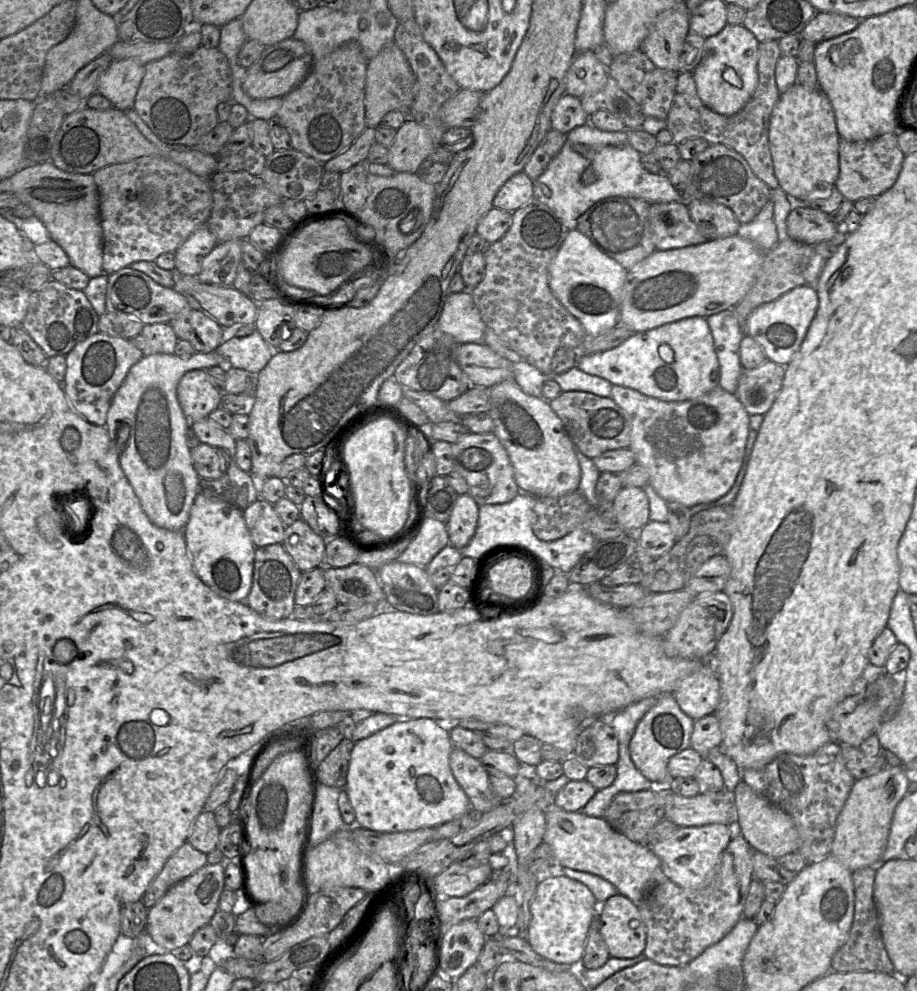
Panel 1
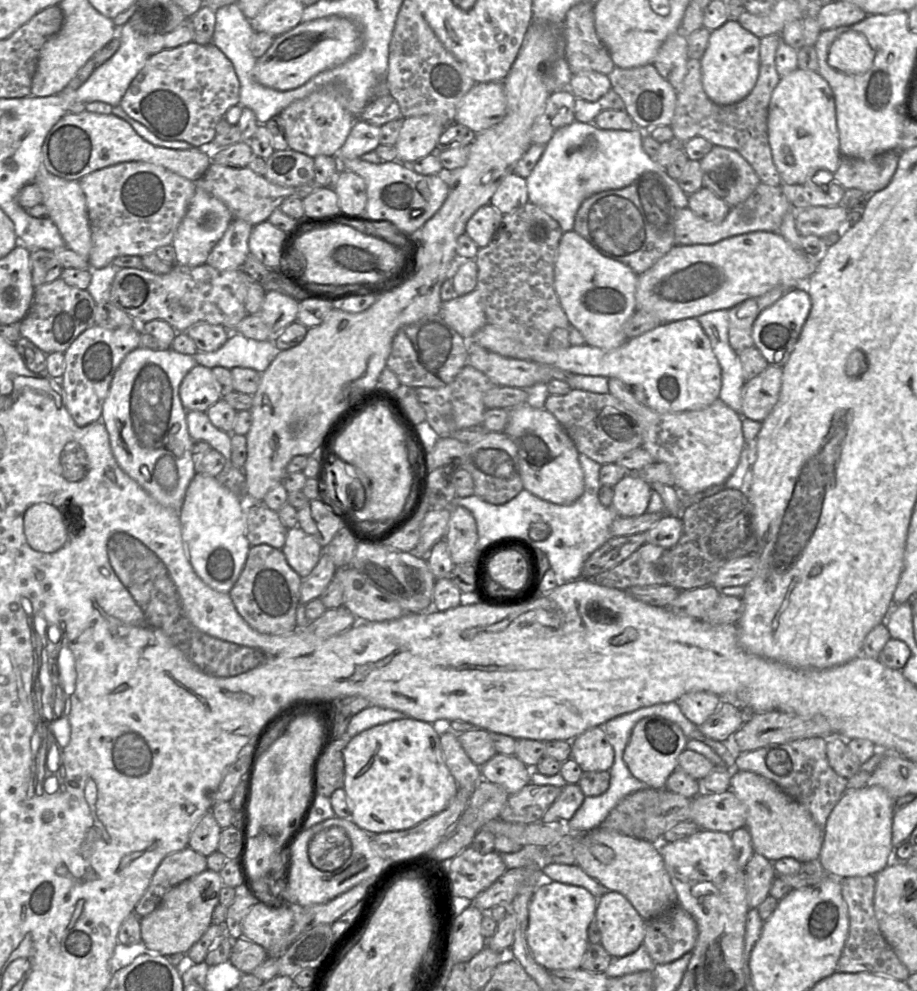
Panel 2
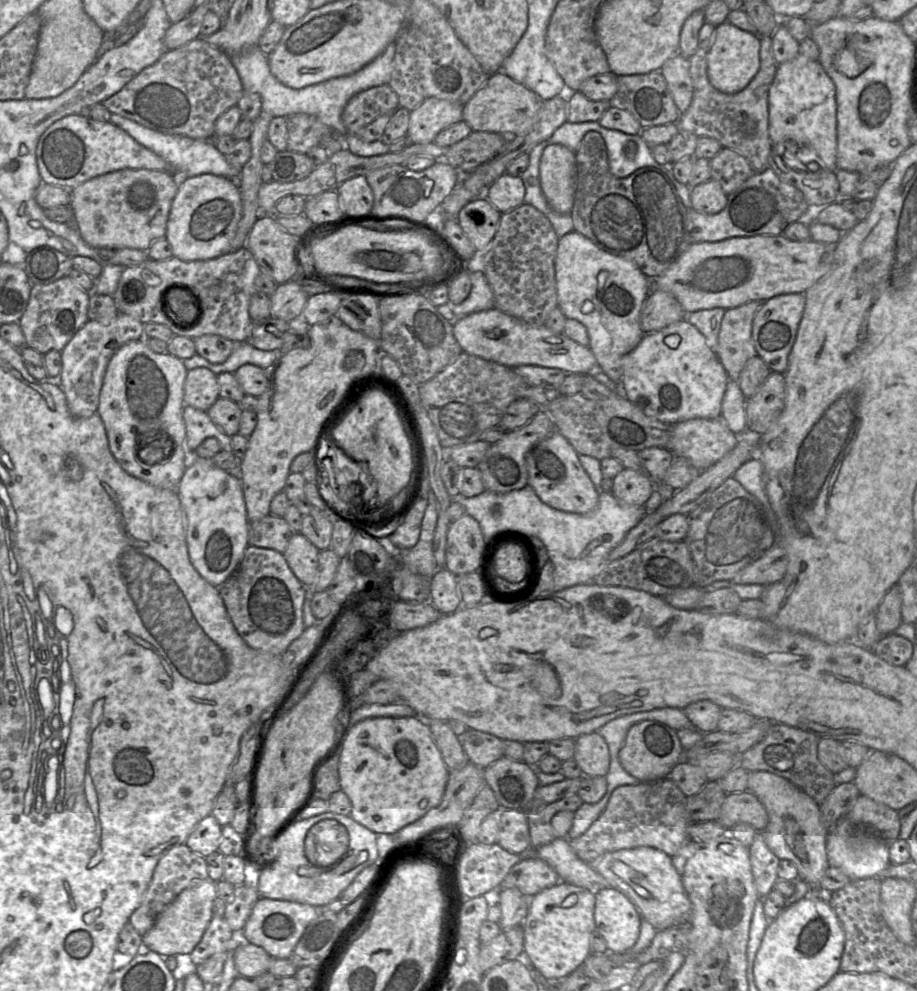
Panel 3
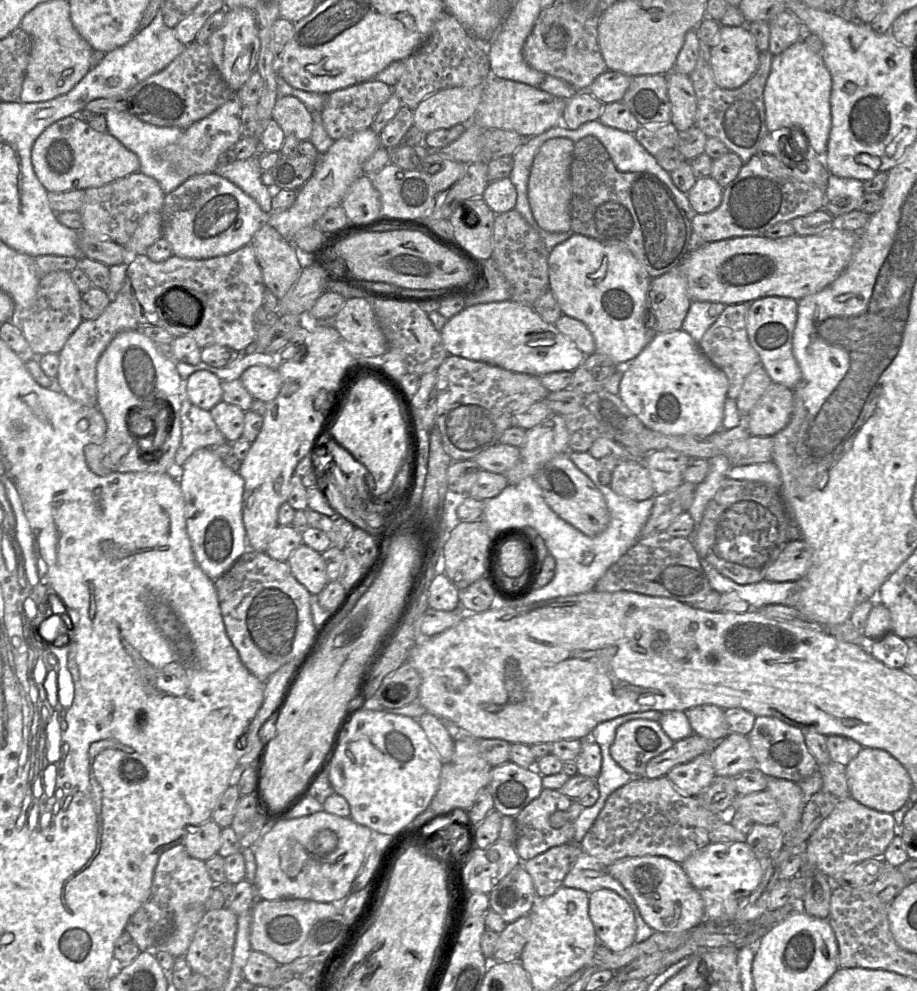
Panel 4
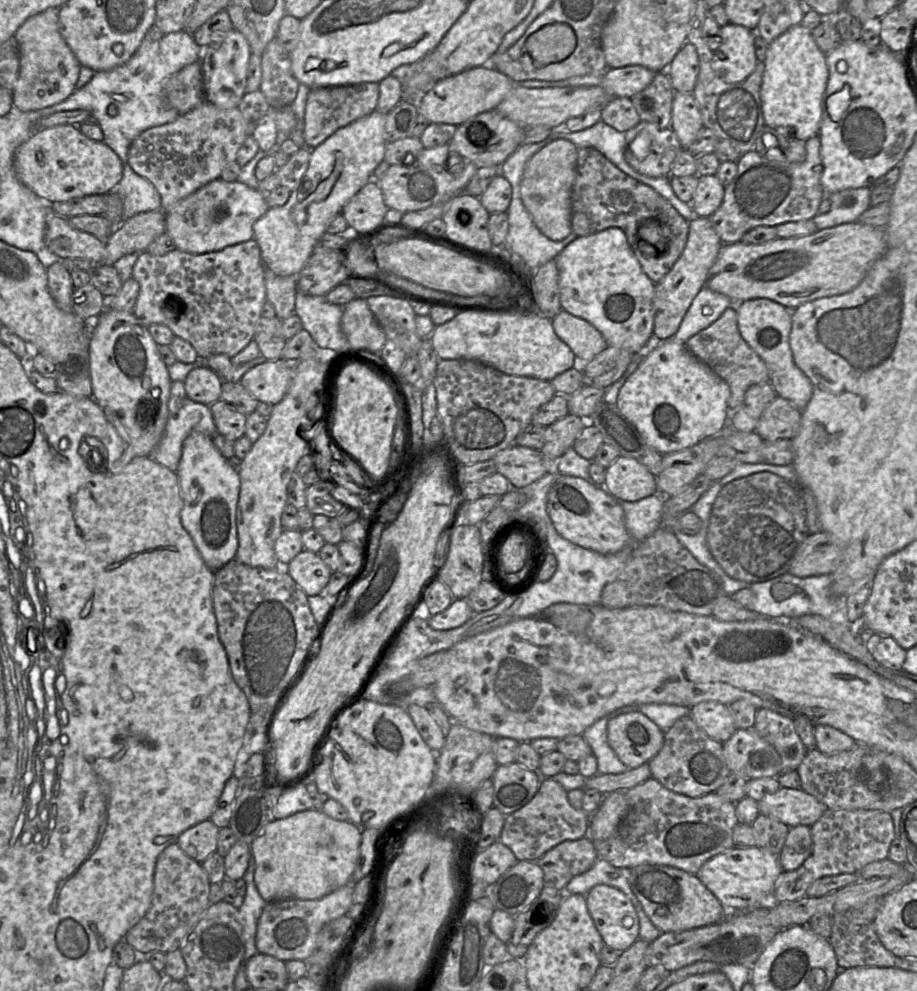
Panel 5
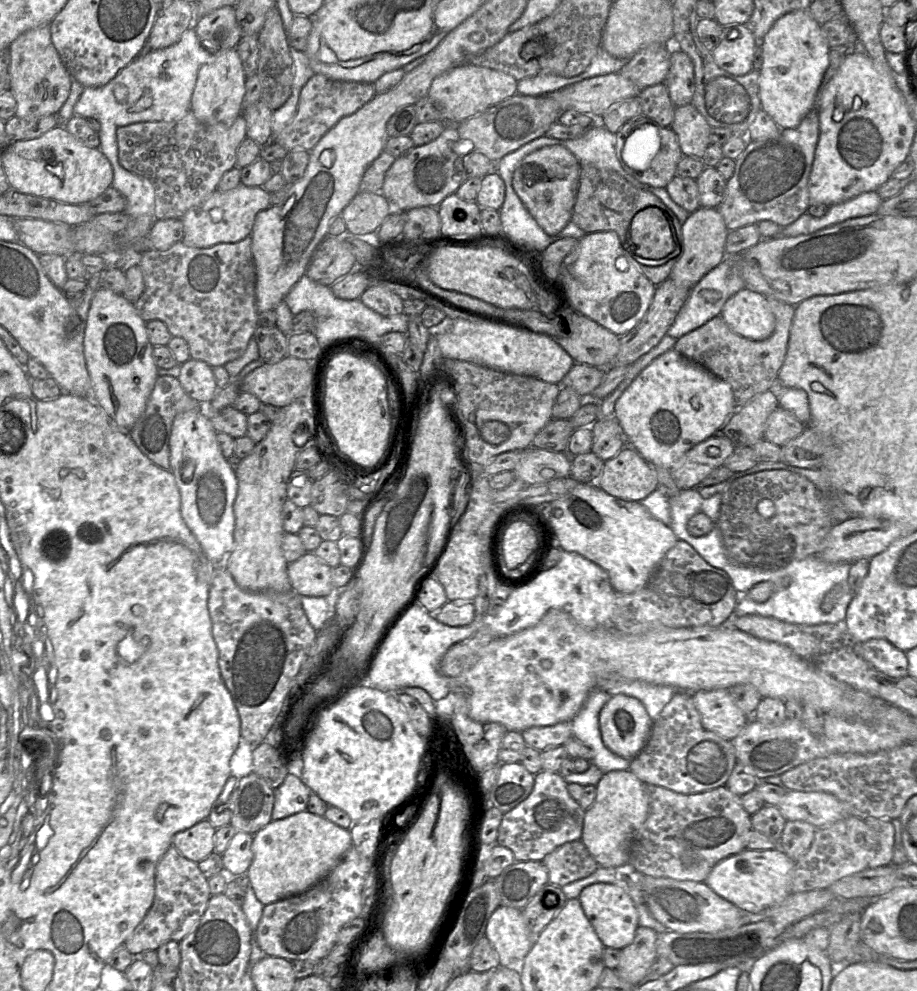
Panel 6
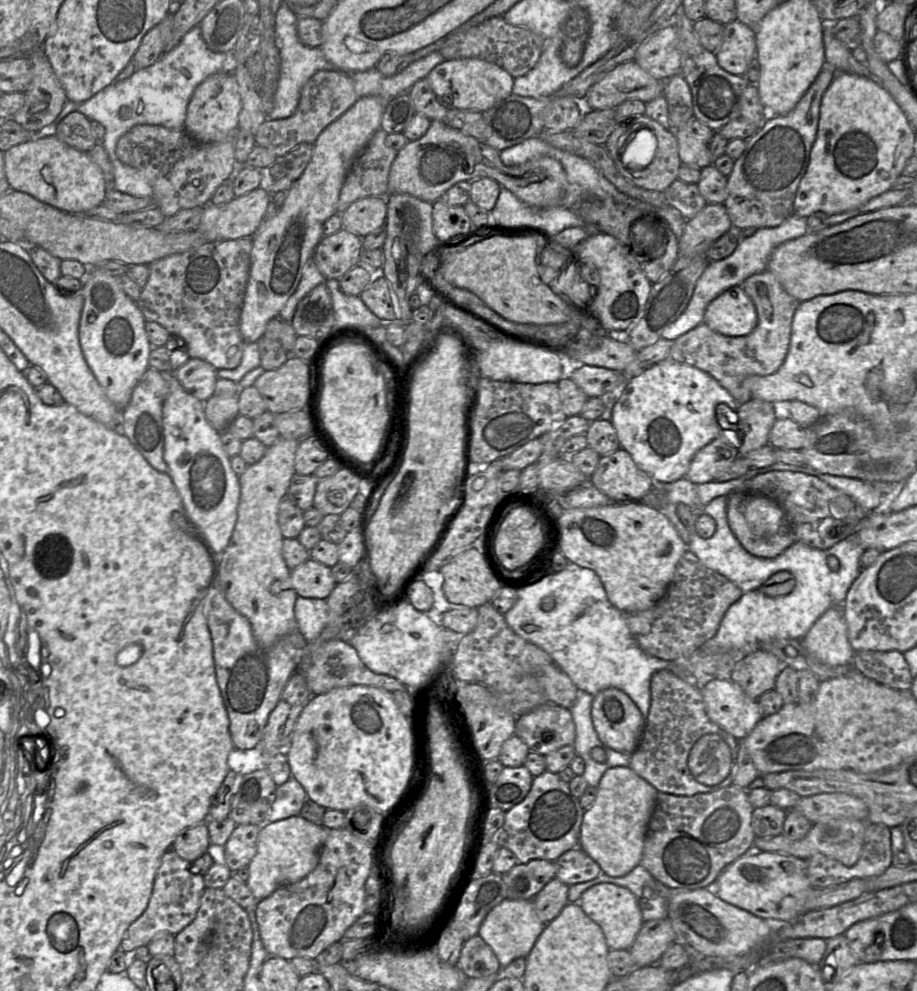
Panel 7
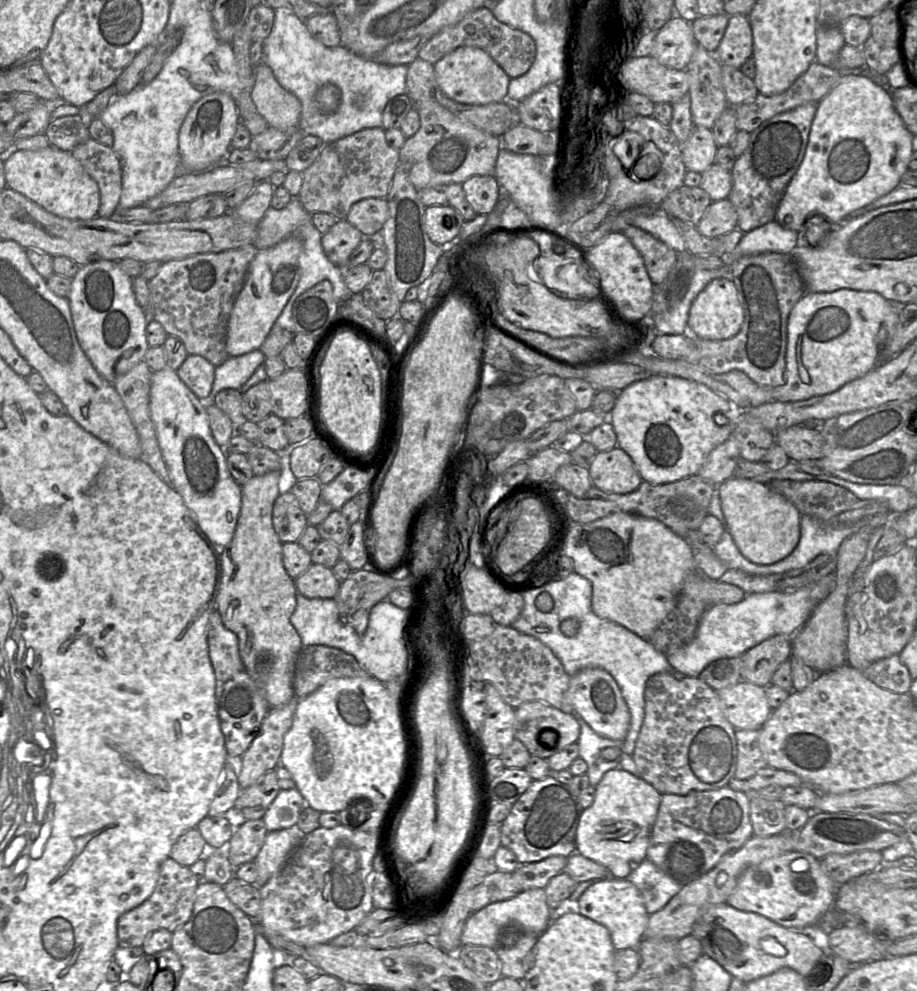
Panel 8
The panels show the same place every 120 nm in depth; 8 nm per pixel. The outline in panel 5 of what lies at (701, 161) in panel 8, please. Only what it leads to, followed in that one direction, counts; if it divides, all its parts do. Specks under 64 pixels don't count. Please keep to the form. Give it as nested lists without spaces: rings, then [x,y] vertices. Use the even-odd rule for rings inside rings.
[[[675,92],[670,128],[677,135],[683,149],[687,149],[694,142],[702,127],[701,111],[693,92]]]

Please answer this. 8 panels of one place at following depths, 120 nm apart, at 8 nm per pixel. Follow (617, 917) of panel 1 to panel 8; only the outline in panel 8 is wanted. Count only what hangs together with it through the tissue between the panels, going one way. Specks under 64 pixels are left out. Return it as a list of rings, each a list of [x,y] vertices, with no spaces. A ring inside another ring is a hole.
[[[602,879],[591,885],[571,908],[608,929],[616,951],[635,949],[645,937],[650,915],[637,887],[626,879]]]

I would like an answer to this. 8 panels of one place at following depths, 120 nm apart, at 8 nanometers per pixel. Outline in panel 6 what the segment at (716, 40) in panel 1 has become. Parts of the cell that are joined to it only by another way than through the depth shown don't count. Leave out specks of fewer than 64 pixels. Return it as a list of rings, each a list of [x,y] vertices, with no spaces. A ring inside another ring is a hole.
[[[731,23],[722,27],[721,40],[711,52],[721,69],[735,76],[743,76],[753,70],[758,42],[746,25]],[[732,30],[738,31],[738,37],[728,40],[727,35]]]

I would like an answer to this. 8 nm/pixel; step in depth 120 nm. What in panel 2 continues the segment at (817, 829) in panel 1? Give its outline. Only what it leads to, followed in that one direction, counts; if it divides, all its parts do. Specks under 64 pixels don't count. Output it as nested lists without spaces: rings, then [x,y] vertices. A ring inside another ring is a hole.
[[[823,737],[805,738],[743,752],[735,759],[734,768],[737,771],[754,772],[774,782],[806,807],[823,831],[828,816],[847,788],[847,779],[838,775],[827,761],[826,740]]]

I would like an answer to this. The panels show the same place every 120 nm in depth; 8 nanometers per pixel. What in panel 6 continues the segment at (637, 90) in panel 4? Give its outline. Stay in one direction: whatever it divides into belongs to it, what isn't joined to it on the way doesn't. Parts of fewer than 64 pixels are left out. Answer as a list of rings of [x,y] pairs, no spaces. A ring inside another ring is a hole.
[[[665,82],[641,90],[637,98],[641,104],[642,114],[662,127],[671,127],[675,106],[670,99]]]

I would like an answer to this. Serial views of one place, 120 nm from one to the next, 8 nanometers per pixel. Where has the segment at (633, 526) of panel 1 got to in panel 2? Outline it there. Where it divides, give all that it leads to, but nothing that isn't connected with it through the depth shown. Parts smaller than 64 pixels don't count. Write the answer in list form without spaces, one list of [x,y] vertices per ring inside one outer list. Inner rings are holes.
[[[628,472],[613,486],[612,508],[617,517],[636,517],[647,513],[651,497],[650,484]]]

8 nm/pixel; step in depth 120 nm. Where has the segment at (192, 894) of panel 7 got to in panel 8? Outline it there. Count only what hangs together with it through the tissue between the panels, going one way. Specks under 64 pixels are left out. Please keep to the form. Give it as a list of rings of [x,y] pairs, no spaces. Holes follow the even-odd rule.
[[[168,857],[160,866],[160,874],[153,893],[148,899],[137,907],[123,913],[117,921],[118,946],[120,948],[142,947],[147,937],[158,929],[167,929],[171,933],[179,926],[185,924],[191,917],[195,901],[195,891],[201,879],[193,874],[189,867],[180,865],[172,858]]]

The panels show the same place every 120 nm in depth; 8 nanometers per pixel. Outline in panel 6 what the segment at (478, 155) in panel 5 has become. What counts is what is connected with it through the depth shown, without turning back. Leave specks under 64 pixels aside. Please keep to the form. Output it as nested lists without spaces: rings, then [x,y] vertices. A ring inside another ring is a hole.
[[[555,92],[542,96],[524,96],[516,93],[458,125],[458,141],[453,150],[459,156],[479,152],[490,160],[498,162],[506,154],[546,134],[561,114],[560,106],[552,97]]]

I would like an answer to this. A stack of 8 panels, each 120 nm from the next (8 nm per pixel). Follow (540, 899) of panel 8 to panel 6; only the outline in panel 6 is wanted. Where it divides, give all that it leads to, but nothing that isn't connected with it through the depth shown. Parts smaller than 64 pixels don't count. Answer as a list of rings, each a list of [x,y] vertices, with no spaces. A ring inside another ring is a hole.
[[[499,906],[488,920],[485,937],[497,951],[500,967],[514,969],[521,975],[524,959],[534,943],[534,937],[524,920],[522,909]]]

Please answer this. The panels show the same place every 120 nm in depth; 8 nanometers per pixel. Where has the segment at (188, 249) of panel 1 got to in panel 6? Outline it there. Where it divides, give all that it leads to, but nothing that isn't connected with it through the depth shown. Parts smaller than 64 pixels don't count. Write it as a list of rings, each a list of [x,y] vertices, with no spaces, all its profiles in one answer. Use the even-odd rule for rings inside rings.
[[[239,184],[228,191],[214,191],[199,206],[189,209],[180,219],[183,223],[182,242],[193,248],[209,248],[220,243],[235,243],[251,235],[256,215],[271,206],[270,193],[263,186]]]

